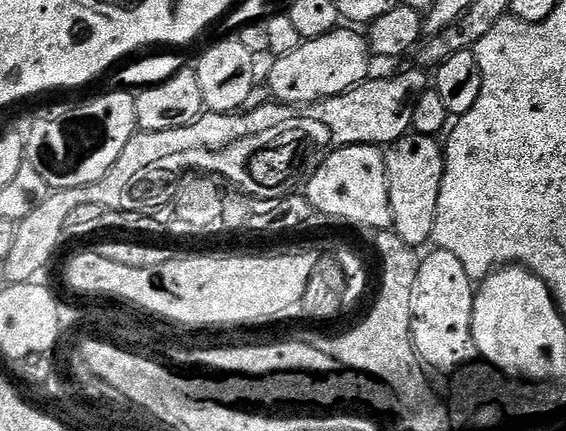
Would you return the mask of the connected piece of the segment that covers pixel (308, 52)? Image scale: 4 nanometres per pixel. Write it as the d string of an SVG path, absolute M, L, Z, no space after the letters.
M337 26L331 32L322 34L313 40L304 40L285 56L277 56L271 62L272 69L268 72L268 88L275 99L289 106L306 106L310 100L334 96L345 92L361 83L369 75L368 56L370 49L365 37L360 36L351 27Z

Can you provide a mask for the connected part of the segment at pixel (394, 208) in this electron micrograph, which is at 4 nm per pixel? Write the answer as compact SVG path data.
M409 130L387 145L384 165L388 179L388 215L391 223L396 223L395 231L409 242L427 241L432 230L438 190L444 173L441 141L427 131Z

